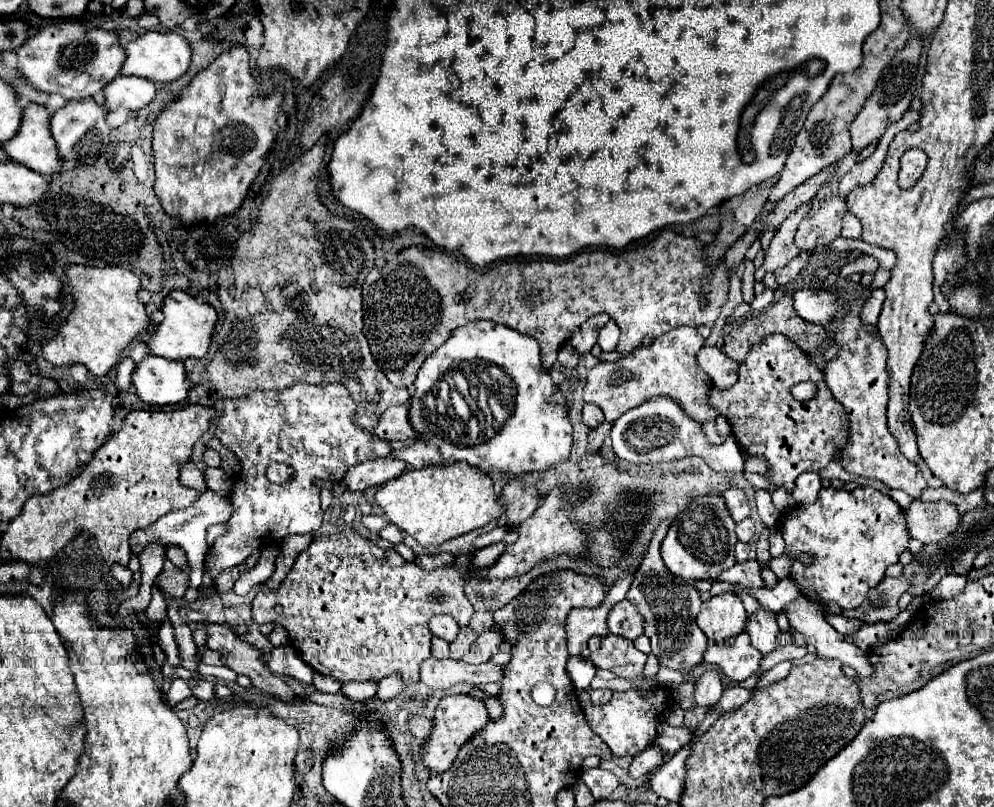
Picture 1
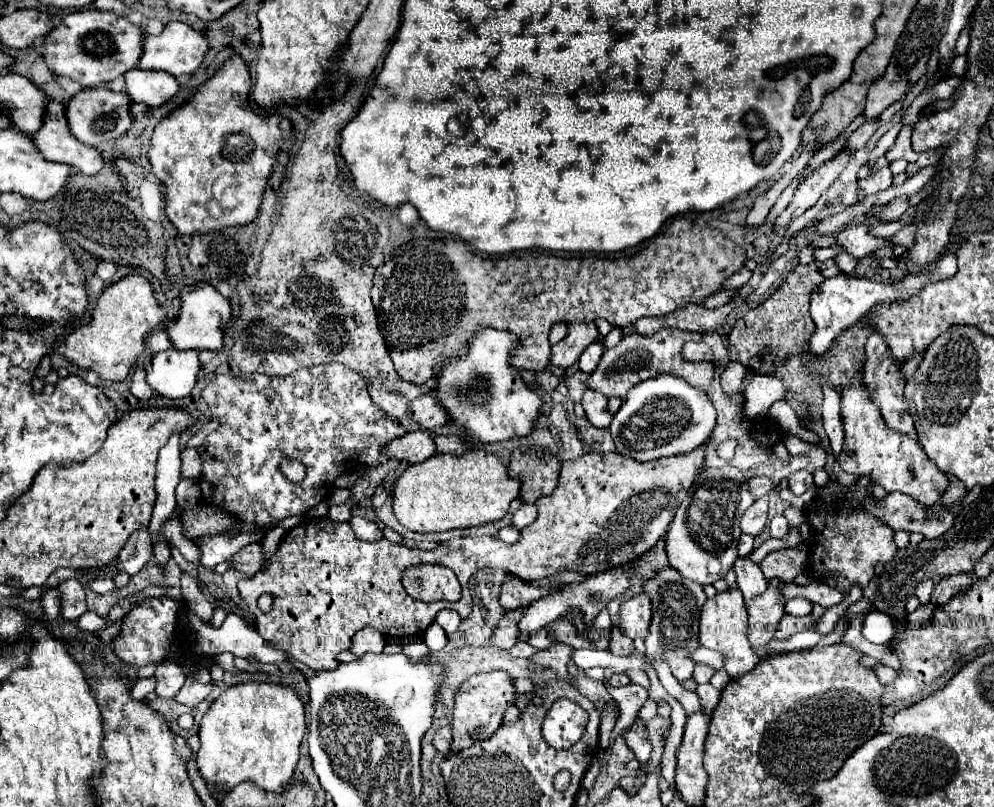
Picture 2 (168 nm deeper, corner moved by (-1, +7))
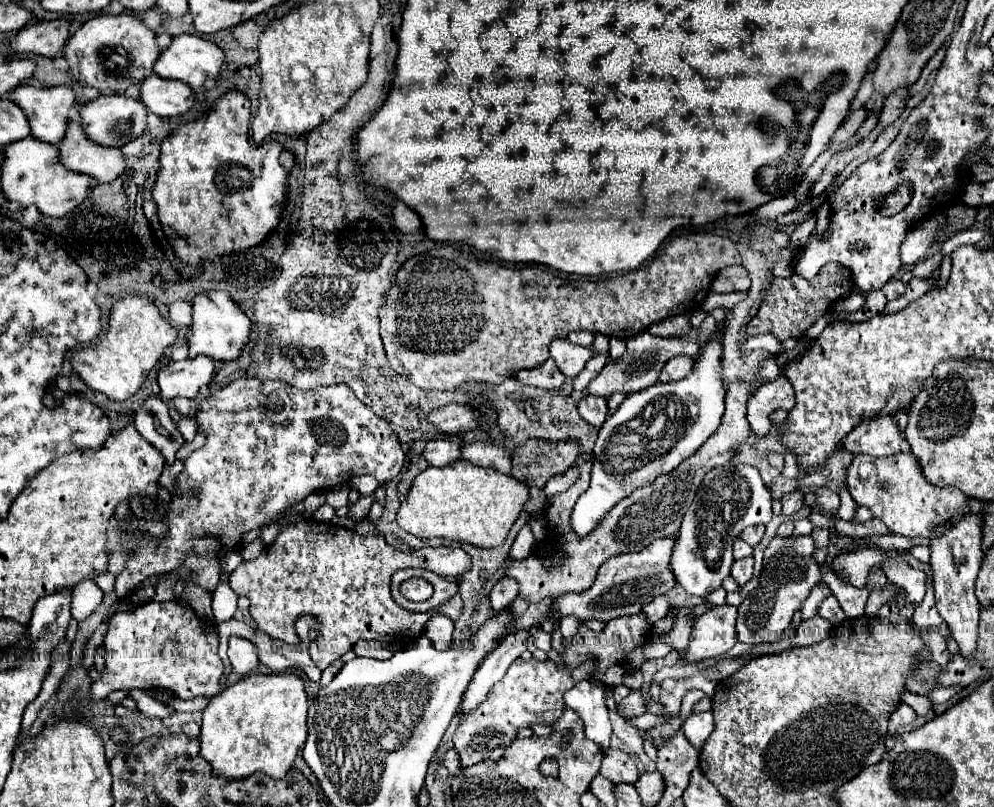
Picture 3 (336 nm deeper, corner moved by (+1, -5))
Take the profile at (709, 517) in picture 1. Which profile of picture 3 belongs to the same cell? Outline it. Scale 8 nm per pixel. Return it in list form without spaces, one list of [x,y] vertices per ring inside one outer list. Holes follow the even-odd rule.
[[[750,465],[714,467],[706,473],[700,489],[688,507],[680,533],[674,543],[670,567],[676,581],[688,595],[706,597],[722,587],[722,581],[730,575],[734,563],[732,545],[740,537],[742,529],[750,525],[768,525],[772,521],[772,497],[766,493],[766,485],[760,479],[758,469]]]

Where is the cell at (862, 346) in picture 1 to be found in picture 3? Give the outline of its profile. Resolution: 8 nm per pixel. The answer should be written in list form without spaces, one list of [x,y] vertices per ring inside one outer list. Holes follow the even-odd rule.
[[[912,453],[892,457],[854,455],[846,473],[846,485],[858,505],[866,505],[876,519],[888,525],[892,533],[904,537],[934,539],[970,513],[964,493],[954,487],[942,489],[928,483],[922,467],[918,465],[916,457],[912,457]]]

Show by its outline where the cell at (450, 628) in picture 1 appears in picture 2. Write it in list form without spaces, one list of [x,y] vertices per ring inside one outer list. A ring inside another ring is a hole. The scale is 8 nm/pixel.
[[[444,609],[436,615],[436,623],[446,631],[446,635],[454,633],[460,625],[460,615],[456,611],[450,611],[450,609]]]

